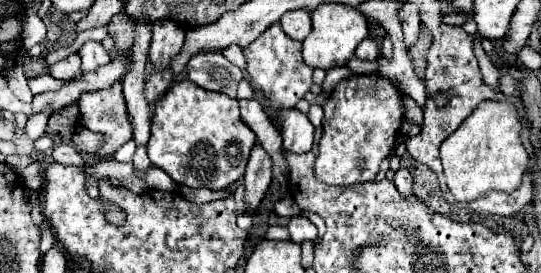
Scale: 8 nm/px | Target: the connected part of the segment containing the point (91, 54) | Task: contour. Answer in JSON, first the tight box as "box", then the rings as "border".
{"box":[78,42,110,72],"border":[[[86,42],[78,54],[82,58],[82,72],[94,72],[94,68],[110,62],[110,56],[100,42]]]}

